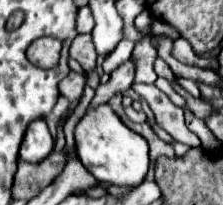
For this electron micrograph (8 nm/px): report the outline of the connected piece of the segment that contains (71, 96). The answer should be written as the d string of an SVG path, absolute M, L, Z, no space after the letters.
M70 72L70 74L58 84L58 90L60 90L60 94L62 94L64 98L68 98L70 102L74 102L74 100L78 100L78 98L82 96L84 84L86 84L86 78L84 78L84 76L80 76L80 74L76 74L76 72Z

